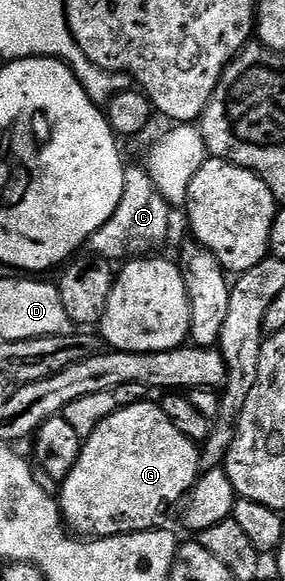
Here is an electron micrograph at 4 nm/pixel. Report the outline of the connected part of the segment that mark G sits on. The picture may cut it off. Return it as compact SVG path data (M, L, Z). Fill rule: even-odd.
M146 403L130 404L124 410L104 418L104 422L100 422L100 426L96 426L96 430L92 430L92 434L83 439L80 458L76 458L76 466L72 466L72 474L68 474L68 478L64 478L60 482L60 491L56 496L58 506L62 510L63 520L75 533L81 534L86 538L101 538L104 536L129 536L131 532L148 532L157 529L161 525L158 523L165 518L166 511L173 504L175 506L181 505L184 497L198 481L200 475L199 445L193 444L188 438L184 438L184 434L180 434L180 430L176 430L176 426L172 426L172 422L168 422L168 418L164 415L164 410L157 403Z

